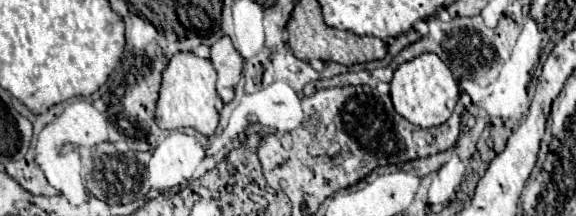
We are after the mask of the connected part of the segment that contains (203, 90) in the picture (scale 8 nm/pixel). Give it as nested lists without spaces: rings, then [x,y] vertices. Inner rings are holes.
[[[176,53],[162,73],[162,89],[156,107],[156,125],[160,129],[192,127],[204,137],[214,135],[218,127],[218,93],[216,93],[216,71],[210,59],[200,59],[194,53]]]

